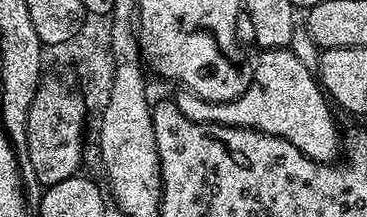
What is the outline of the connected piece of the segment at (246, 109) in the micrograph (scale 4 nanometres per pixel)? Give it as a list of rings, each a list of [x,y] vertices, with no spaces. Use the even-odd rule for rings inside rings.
[[[289,48],[282,50],[263,50],[253,65],[253,77],[247,91],[237,100],[210,102],[201,100],[192,90],[176,89],[173,100],[177,108],[189,120],[212,122],[218,126],[244,126],[250,130],[260,130],[273,136],[281,136],[293,144],[307,158],[314,162],[334,163],[341,154],[341,134],[335,127],[331,115],[332,103],[321,89],[316,75]]]

